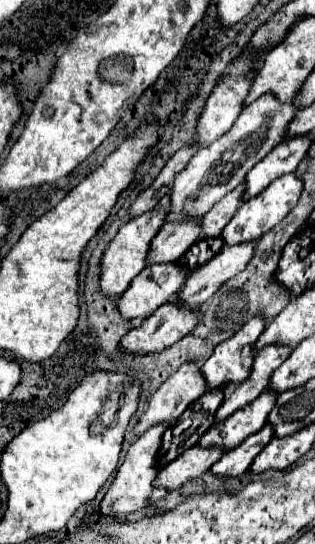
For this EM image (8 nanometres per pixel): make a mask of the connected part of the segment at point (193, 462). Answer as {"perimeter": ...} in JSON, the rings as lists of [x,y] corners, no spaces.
{"perimeter":[[[193,446],[157,474],[155,486],[167,488],[167,490],[179,490],[189,480],[195,480],[203,472],[207,472],[221,456],[223,456],[223,450],[219,448],[203,450],[201,446]]]}

